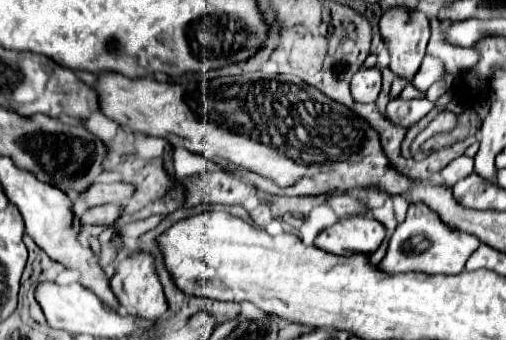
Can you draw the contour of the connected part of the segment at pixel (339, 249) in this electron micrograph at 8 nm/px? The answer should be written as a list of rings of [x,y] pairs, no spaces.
[[[351,216],[341,218],[331,228],[323,230],[315,238],[315,246],[337,254],[337,256],[349,256],[349,254],[373,254],[385,238],[385,226],[373,218],[363,216]]]

